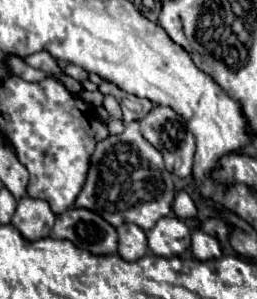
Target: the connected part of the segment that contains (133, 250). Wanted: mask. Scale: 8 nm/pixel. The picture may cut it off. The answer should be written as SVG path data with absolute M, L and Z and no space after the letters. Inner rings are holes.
M123 223L117 227L119 233L119 257L125 261L137 261L147 255L147 237L135 223Z

